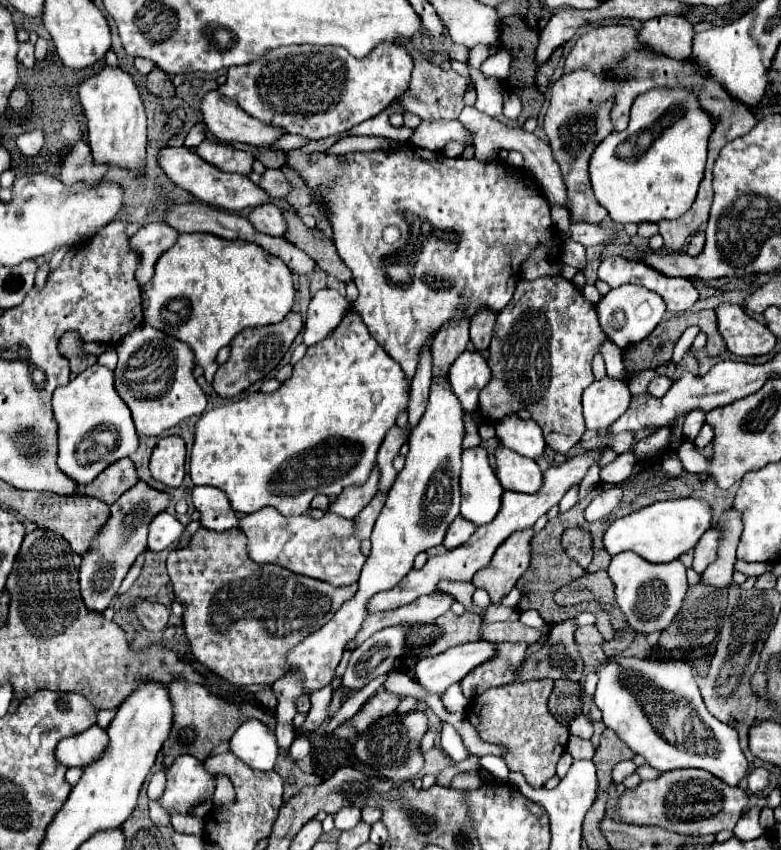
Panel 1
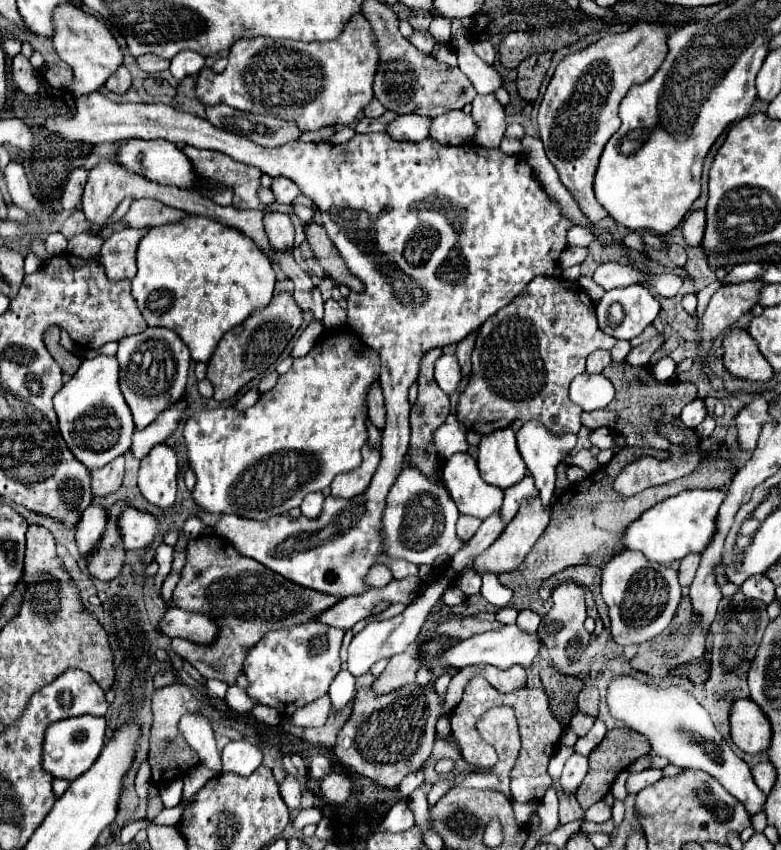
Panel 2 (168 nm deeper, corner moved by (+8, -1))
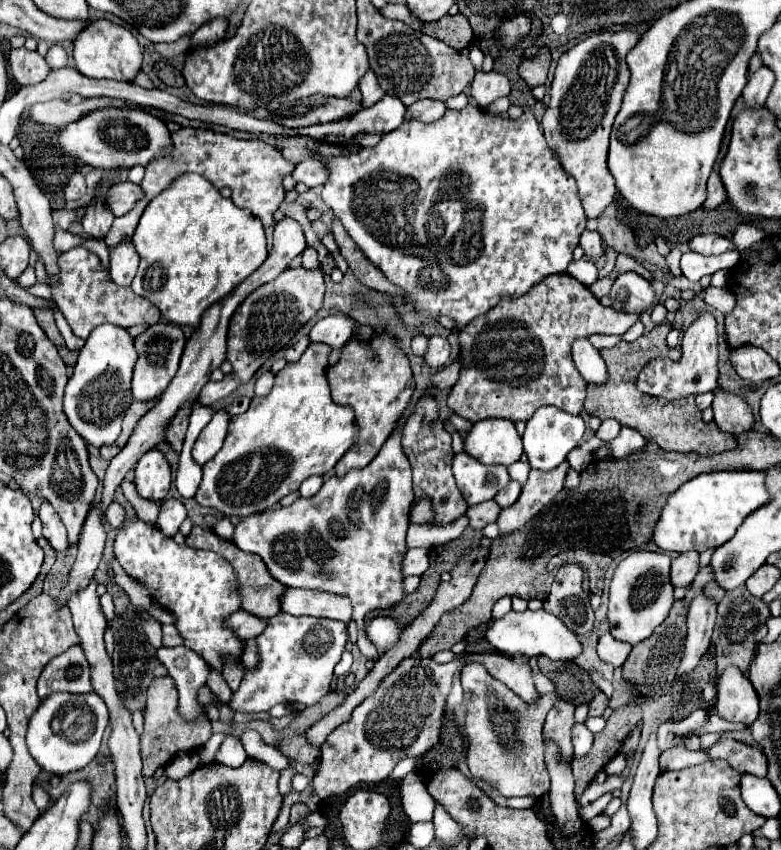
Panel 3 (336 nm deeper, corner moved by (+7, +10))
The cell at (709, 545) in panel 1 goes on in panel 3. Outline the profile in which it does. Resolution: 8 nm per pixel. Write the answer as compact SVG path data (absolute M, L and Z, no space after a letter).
M688 551L688 553L680 553L670 567L670 581L674 583L674 587L686 587L694 581L696 573L698 573L698 553L696 551Z

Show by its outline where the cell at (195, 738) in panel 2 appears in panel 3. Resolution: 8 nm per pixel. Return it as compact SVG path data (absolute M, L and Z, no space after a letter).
M160 647L158 661L168 669L168 675L176 681L180 693L180 715L188 721L204 715L204 707L196 701L198 687L202 687L208 679L208 665L204 659L198 659L194 651L188 647Z

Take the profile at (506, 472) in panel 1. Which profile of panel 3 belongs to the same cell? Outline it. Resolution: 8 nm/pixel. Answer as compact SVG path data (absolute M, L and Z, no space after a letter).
M482 419L464 437L464 451L484 465L512 465L522 457L522 439L512 421Z

